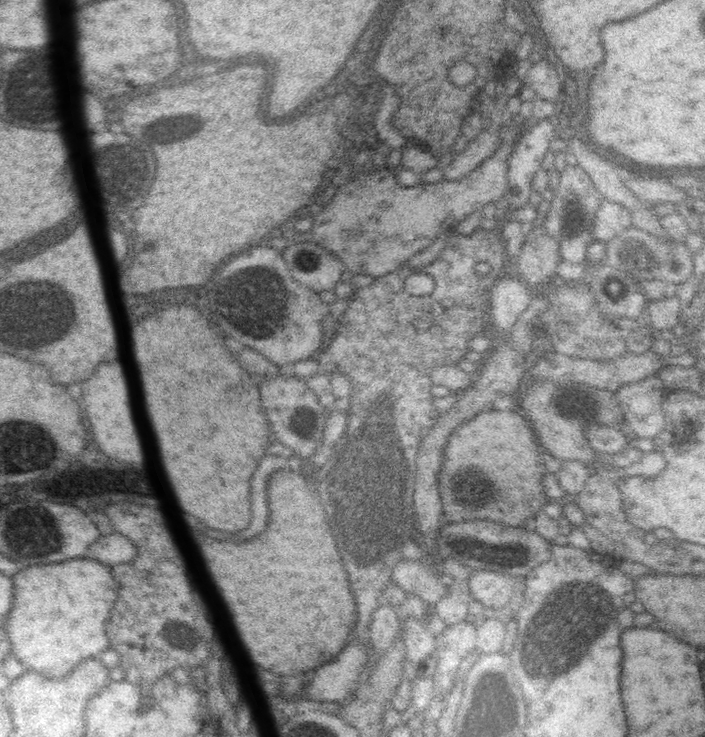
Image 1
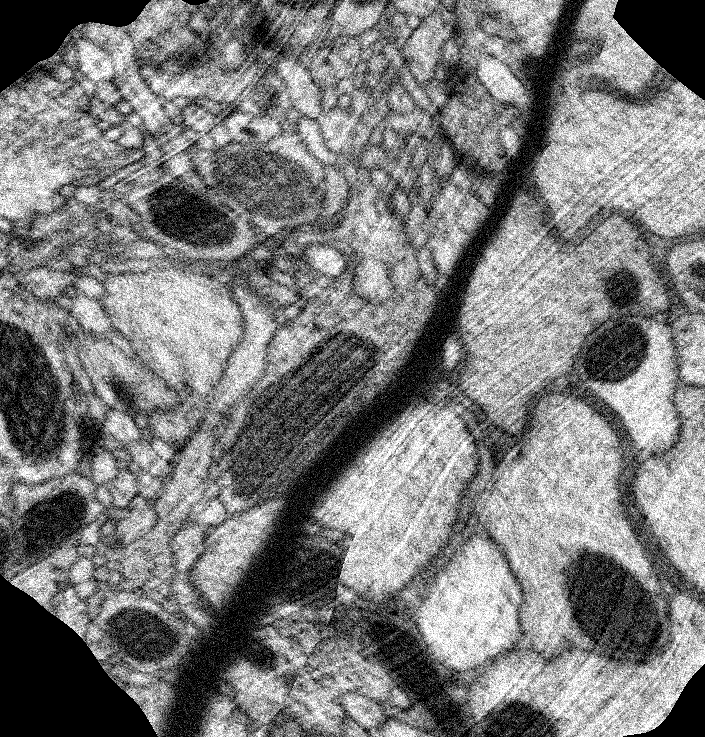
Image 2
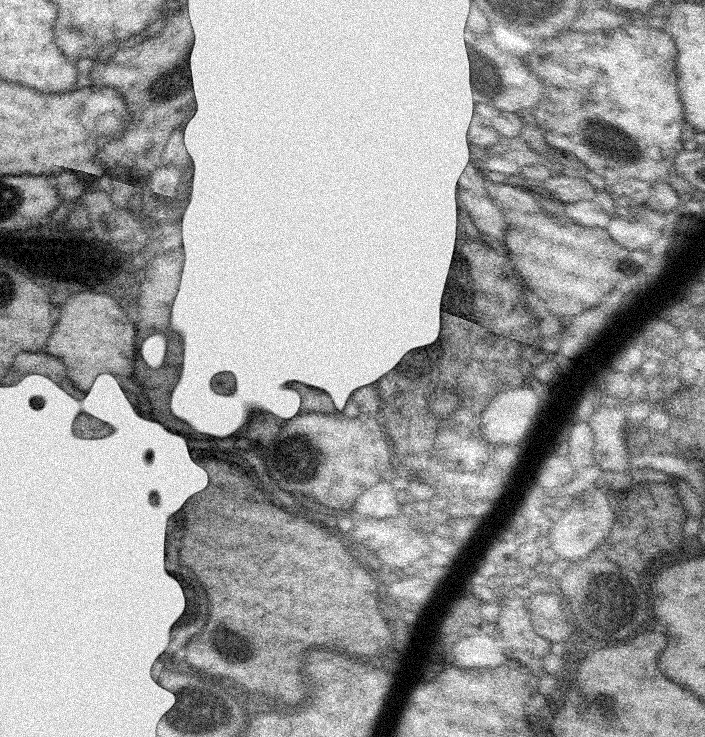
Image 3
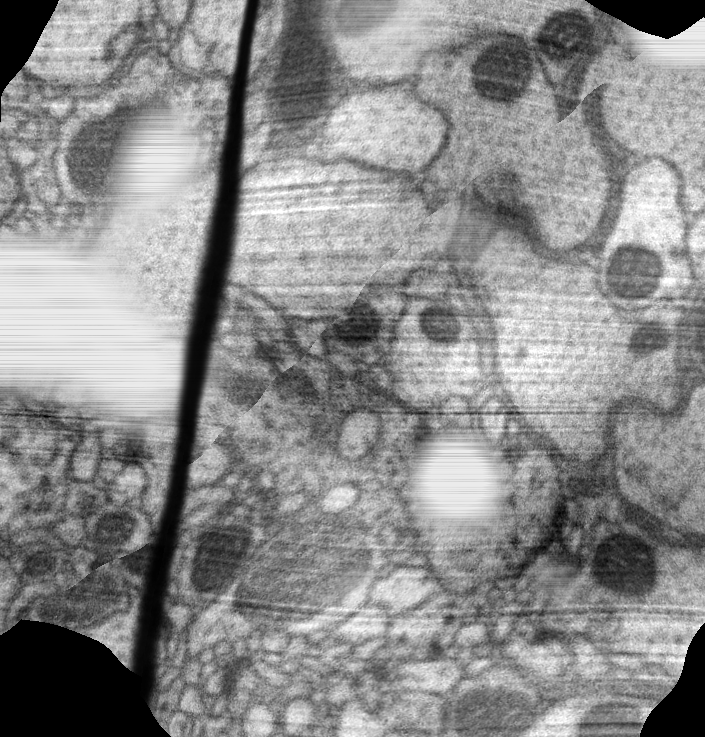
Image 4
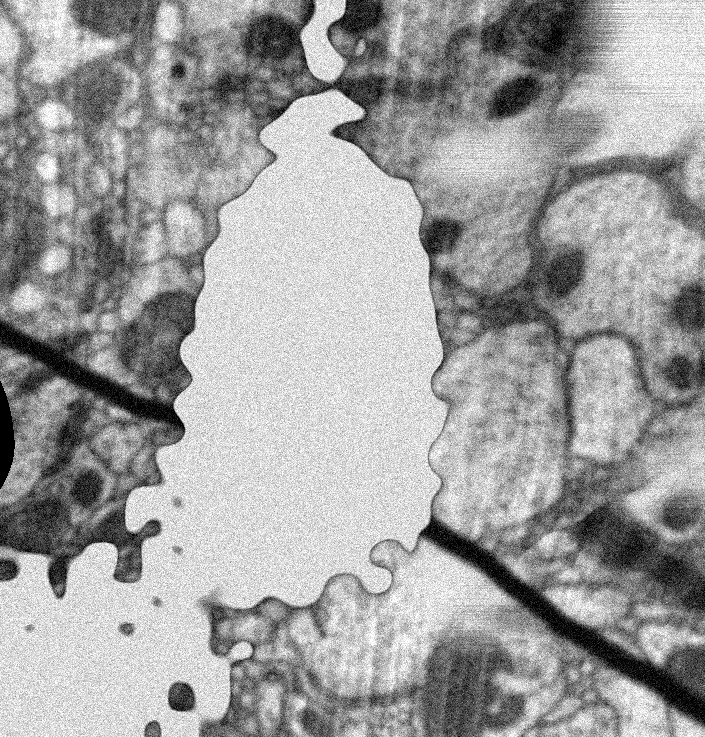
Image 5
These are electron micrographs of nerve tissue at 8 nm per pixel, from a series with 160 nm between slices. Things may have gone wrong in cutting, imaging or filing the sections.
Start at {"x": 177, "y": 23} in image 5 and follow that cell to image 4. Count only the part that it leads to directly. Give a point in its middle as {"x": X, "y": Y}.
{"x": 590, "y": 663}

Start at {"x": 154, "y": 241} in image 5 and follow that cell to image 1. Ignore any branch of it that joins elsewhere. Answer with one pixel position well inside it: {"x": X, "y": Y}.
{"x": 611, "y": 218}

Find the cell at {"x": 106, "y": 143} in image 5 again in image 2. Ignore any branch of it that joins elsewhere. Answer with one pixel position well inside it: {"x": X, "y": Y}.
{"x": 331, "y": 64}

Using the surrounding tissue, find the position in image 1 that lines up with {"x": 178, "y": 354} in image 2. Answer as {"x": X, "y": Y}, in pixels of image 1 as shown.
{"x": 486, "y": 495}

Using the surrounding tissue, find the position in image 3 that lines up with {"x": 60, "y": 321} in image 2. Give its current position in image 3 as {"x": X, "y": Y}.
{"x": 612, "y": 202}

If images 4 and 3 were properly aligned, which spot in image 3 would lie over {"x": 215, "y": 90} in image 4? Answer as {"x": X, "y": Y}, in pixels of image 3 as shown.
{"x": 140, "y": 143}

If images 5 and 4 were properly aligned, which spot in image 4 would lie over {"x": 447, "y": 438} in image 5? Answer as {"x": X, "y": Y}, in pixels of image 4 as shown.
{"x": 270, "y": 267}

